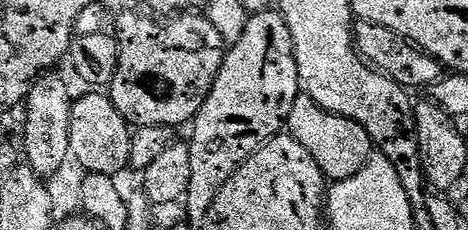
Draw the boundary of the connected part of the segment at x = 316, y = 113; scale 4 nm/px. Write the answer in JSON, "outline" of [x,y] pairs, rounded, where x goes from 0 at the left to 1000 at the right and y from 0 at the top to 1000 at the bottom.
{"outline":[[[650,400],[635,413],[622,470],[613,565],[630,613],[647,626],[656,661],[665,661],[673,713],[682,713],[705,796],[731,791],[759,765],[759,748],[774,739],[801,665],[793,591],[767,535],[692,478],[671,426]]]}

